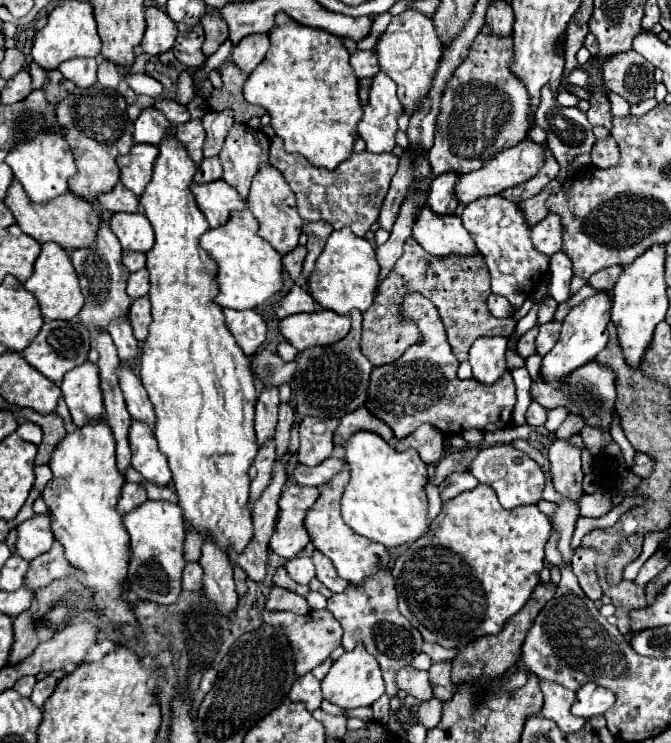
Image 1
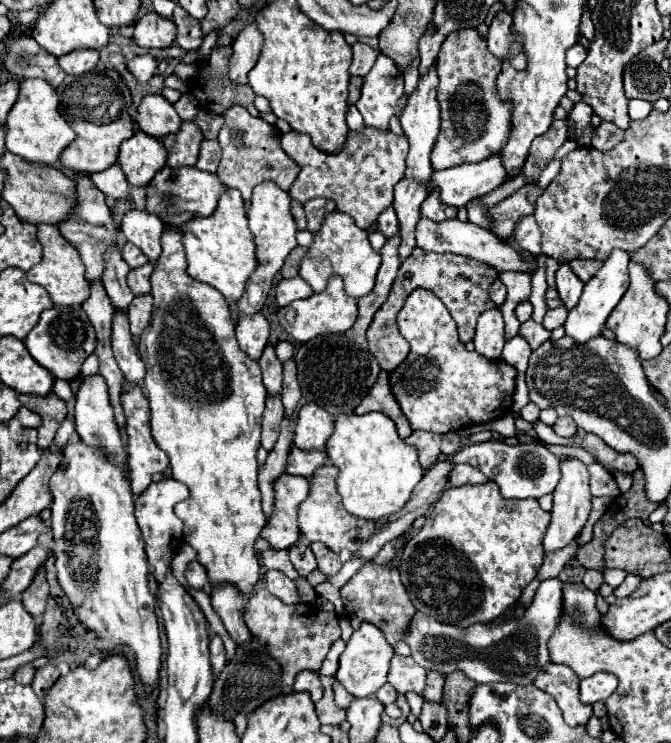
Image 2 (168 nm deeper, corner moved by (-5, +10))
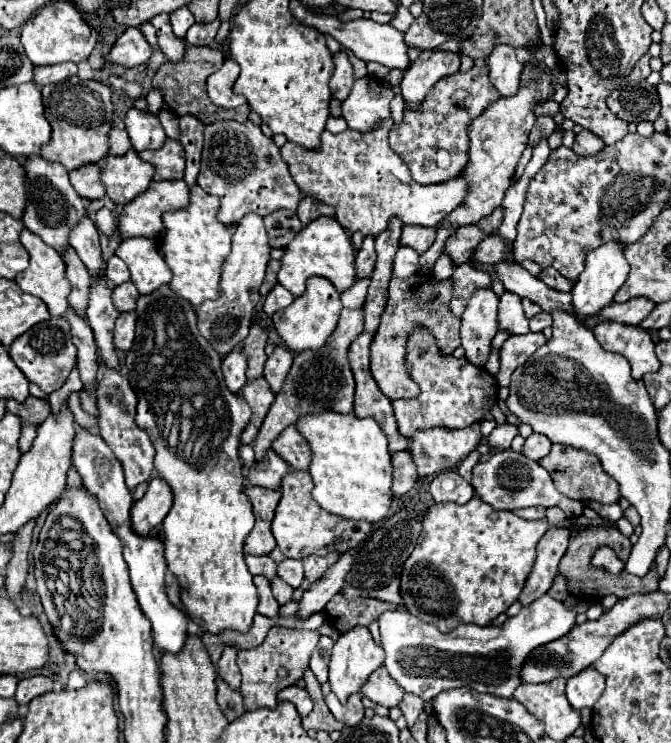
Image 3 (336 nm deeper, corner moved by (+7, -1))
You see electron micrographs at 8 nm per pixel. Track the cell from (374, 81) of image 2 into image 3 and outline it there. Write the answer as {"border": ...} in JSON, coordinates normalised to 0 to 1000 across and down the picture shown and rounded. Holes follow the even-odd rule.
{"border":[[[534,105],[522,129],[510,137],[510,156],[519,172],[534,178],[554,178],[569,162],[581,159],[581,137],[587,132],[584,116],[563,105]]]}

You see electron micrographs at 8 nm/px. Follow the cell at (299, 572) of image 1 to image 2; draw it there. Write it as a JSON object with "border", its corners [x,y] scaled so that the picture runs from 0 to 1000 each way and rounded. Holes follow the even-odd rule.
{"border":[[[441,731],[429,739],[429,744],[432,744],[432,755],[435,755],[438,766],[444,769],[444,774],[456,777],[471,766],[471,752],[468,752],[468,744],[459,731]]]}

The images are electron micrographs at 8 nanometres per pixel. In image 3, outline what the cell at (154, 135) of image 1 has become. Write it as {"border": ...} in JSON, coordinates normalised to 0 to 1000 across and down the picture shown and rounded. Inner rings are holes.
{"border":[[[194,145],[185,164],[188,164],[188,178],[191,178],[203,205],[232,202],[247,188],[244,172],[232,153],[224,153],[224,151],[206,148],[206,145]]]}

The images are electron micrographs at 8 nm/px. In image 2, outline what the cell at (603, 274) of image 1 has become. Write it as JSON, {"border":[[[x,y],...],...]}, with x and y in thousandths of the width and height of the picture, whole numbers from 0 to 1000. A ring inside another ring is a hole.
{"border":[[[858,349],[858,351],[849,351],[846,354],[849,357],[849,362],[858,367],[858,373],[864,373],[864,378],[876,378],[891,362],[894,362],[894,351],[888,351],[888,349]]]}

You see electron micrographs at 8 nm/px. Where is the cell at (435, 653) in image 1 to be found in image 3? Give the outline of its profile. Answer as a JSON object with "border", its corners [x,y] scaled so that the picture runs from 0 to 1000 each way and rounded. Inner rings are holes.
{"border":[[[811,799],[793,813],[778,816],[775,826],[757,832],[748,843],[686,840],[668,853],[653,851],[644,840],[620,834],[605,821],[572,824],[563,834],[569,872],[575,878],[572,896],[605,931],[614,931],[635,945],[674,926],[700,926],[715,934],[760,939],[778,921],[775,904],[793,875],[832,861],[852,848],[861,824],[873,824],[873,813],[864,810],[858,821],[844,821],[838,810]]]}

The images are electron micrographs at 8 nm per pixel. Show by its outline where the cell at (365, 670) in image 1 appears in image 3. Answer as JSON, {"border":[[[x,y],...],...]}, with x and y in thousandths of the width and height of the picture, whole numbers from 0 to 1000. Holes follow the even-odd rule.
{"border":[[[531,843],[522,851],[507,853],[507,859],[498,867],[495,886],[492,886],[492,915],[489,918],[495,923],[495,931],[504,937],[504,942],[510,948],[516,948],[525,934],[537,934],[539,931],[539,923],[548,918],[551,907],[560,899],[566,899],[569,891],[572,891],[572,875],[557,867],[554,853],[551,853],[548,845]]]}

